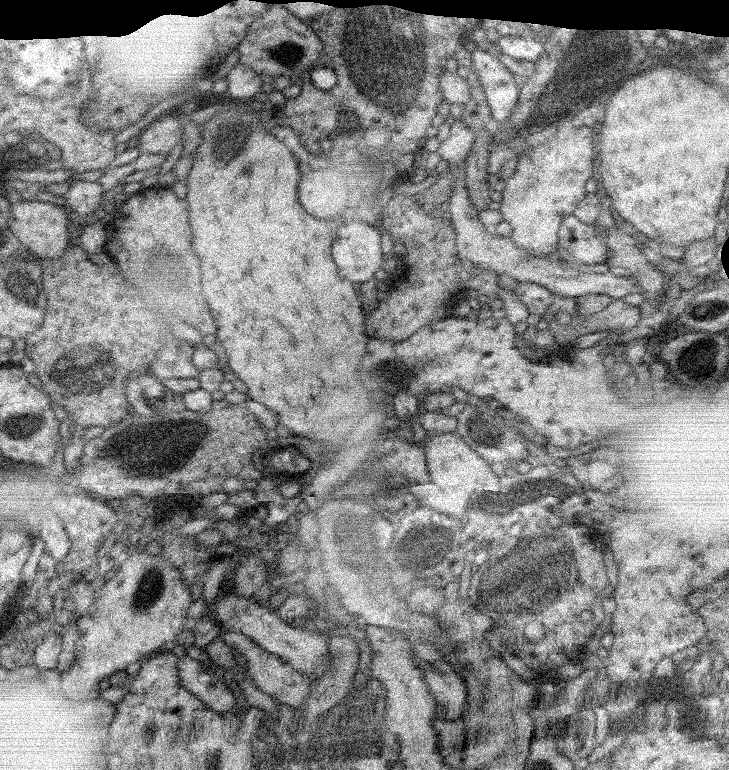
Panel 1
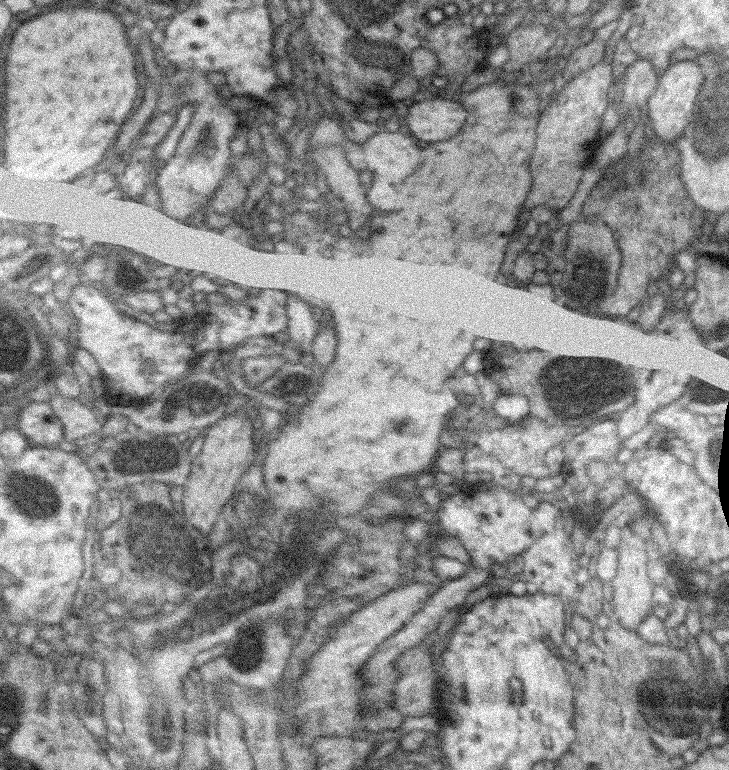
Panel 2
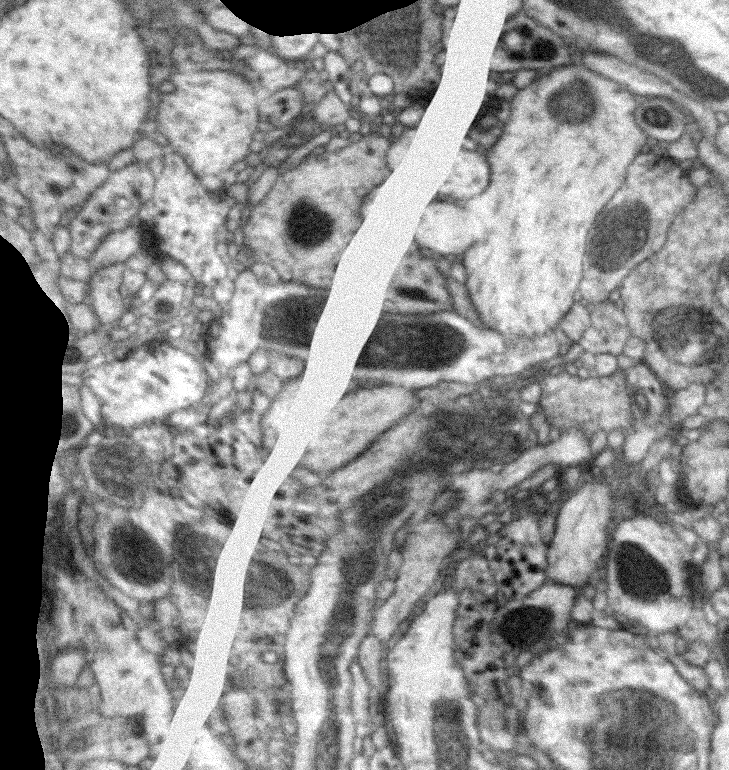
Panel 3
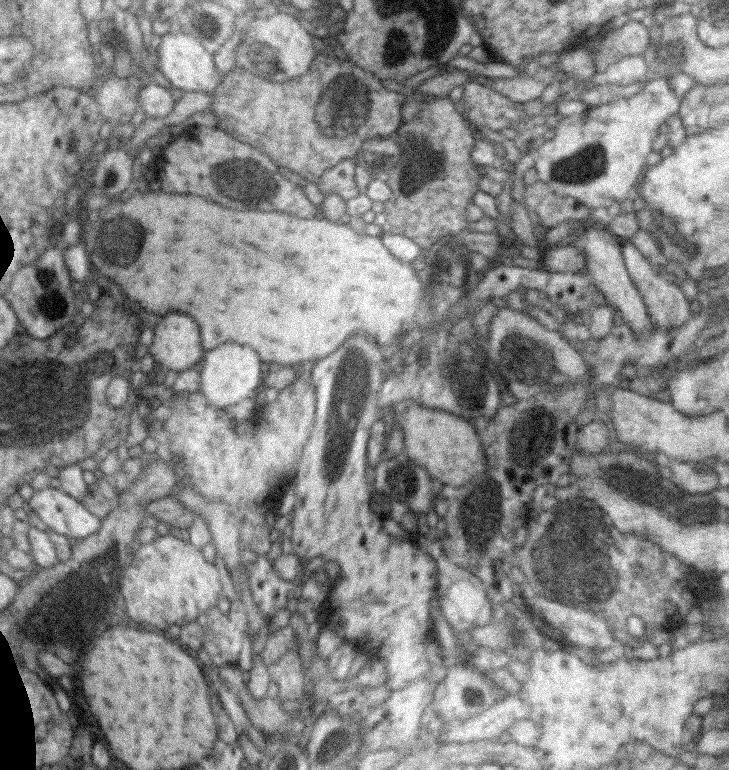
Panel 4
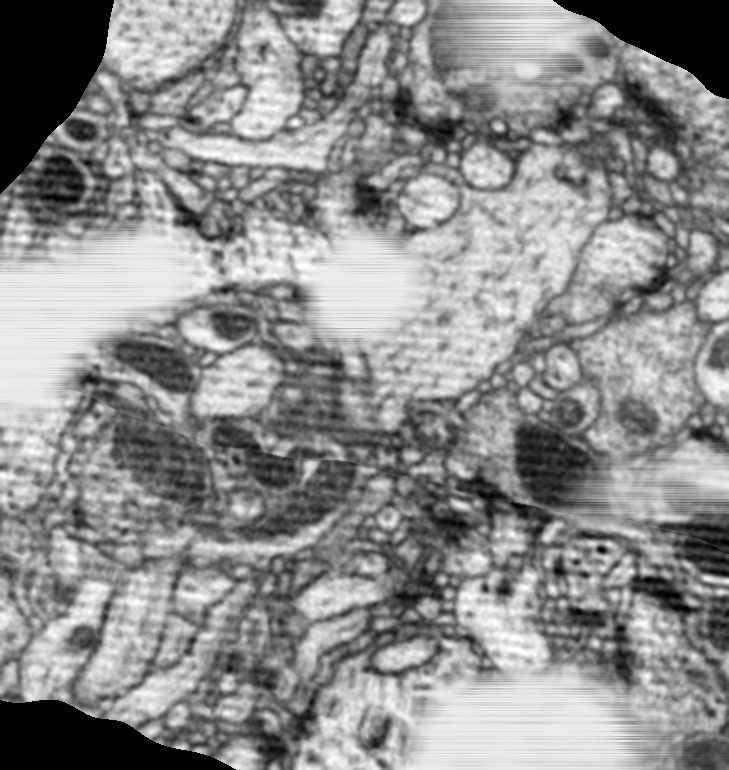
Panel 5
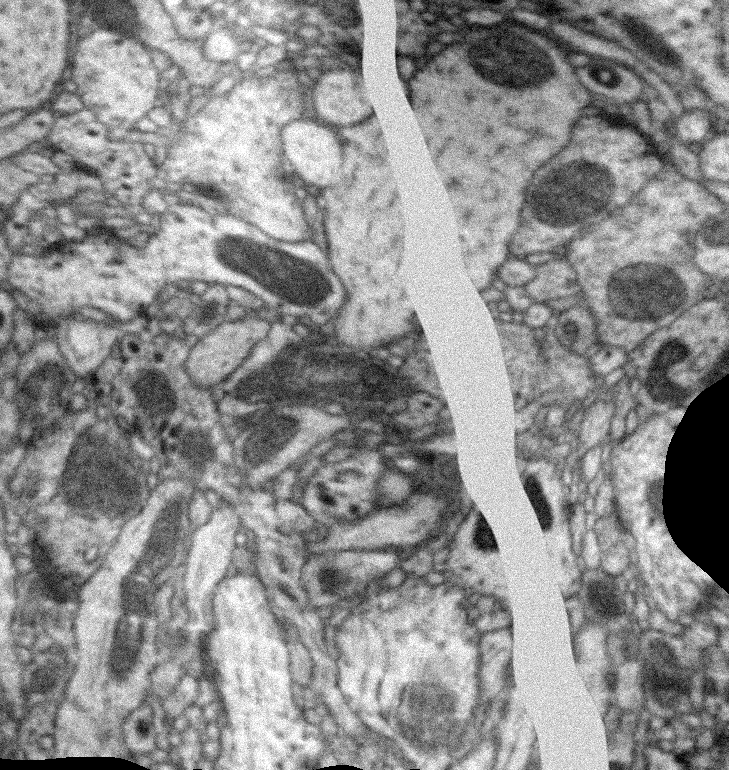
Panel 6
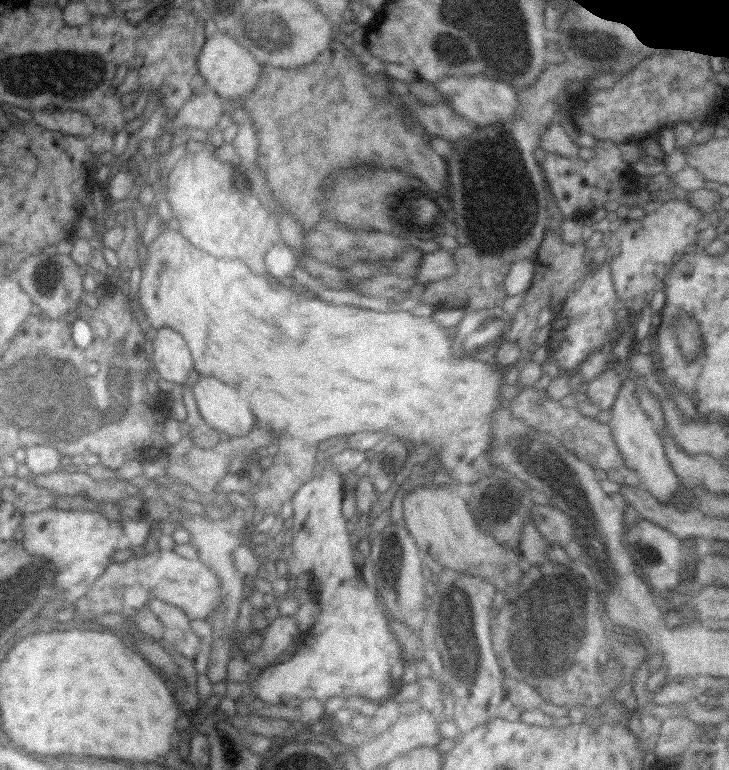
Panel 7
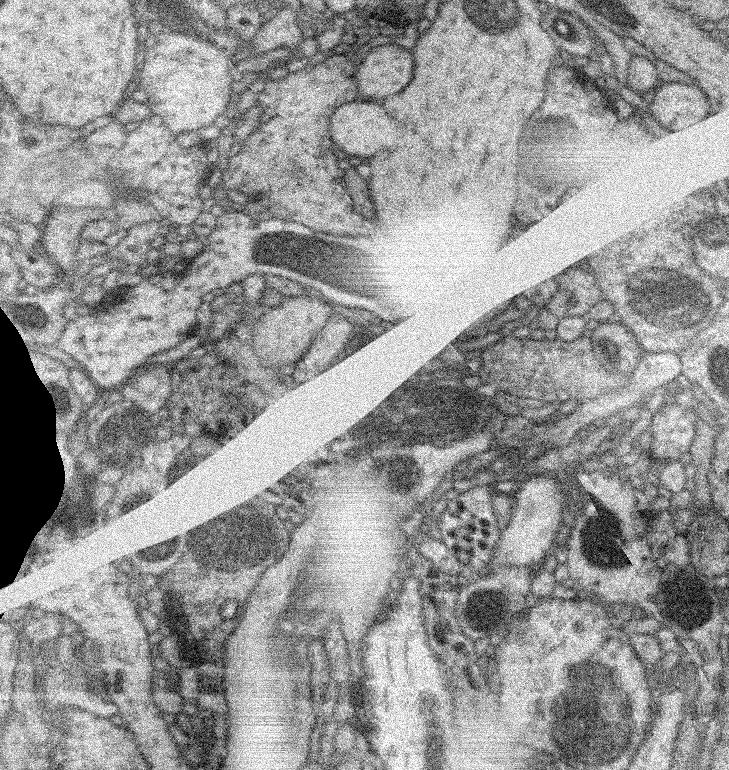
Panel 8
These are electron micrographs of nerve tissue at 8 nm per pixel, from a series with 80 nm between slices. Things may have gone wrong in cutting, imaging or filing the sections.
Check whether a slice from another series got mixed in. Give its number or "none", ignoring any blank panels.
none

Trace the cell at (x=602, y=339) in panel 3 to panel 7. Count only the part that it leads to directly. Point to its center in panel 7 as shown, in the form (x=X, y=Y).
(x=340, y=245)

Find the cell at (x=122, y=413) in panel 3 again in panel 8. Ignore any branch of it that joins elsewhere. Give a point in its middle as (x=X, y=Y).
(x=142, y=321)

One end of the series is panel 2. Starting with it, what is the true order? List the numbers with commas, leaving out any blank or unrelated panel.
2, 7, 5, 1, 4, 6, 8, 3

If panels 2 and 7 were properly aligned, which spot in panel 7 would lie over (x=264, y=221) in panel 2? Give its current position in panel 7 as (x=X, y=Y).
(x=263, y=525)

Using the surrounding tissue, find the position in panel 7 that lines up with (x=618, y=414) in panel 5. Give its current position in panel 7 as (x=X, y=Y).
(x=382, y=143)

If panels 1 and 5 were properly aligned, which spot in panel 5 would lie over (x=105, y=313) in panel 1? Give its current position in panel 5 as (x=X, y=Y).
(x=636, y=350)

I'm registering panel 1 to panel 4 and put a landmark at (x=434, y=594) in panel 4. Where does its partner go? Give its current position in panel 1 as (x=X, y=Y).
(x=589, y=447)

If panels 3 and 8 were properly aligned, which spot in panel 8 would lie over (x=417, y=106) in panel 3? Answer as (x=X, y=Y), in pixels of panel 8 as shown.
(x=382, y=21)

